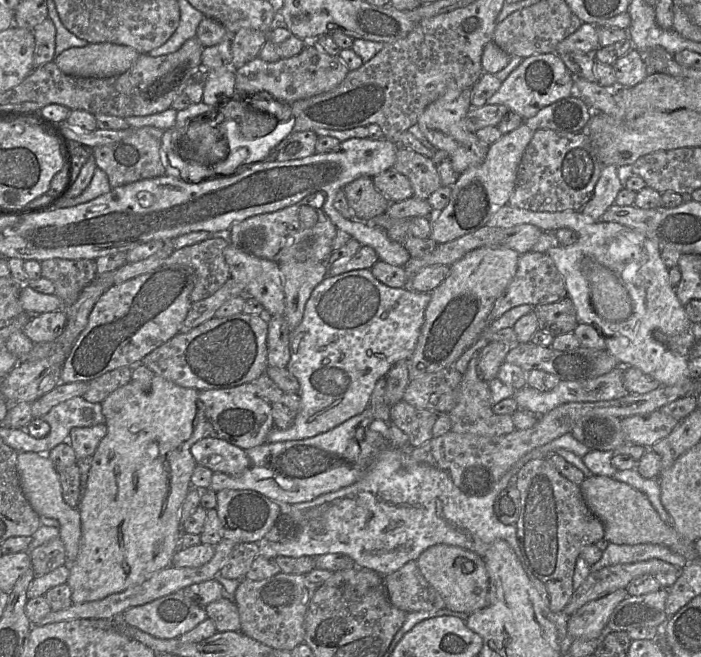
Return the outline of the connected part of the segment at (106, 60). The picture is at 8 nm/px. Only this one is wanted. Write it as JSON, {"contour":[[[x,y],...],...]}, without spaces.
{"contour":[[[113,43],[88,44],[63,51],[54,62],[65,74],[77,77],[112,77],[129,70],[140,53]]]}

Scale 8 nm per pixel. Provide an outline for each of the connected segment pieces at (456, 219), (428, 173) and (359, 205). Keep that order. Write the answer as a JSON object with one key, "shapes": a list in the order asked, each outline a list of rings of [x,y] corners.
{"shapes":[[[[524,123],[489,145],[488,153],[480,165],[472,166],[458,175],[451,186],[450,199],[439,212],[429,215],[430,238],[437,244],[444,244],[485,226],[491,216],[502,206],[508,204],[516,183],[518,166],[522,155],[535,131]]],[[[399,146],[393,168],[409,179],[415,198],[427,199],[430,194],[443,186],[432,158],[409,148]]],[[[362,176],[343,188],[349,206],[354,210],[356,218],[365,222],[384,213],[391,202],[377,190],[373,179]]]]}

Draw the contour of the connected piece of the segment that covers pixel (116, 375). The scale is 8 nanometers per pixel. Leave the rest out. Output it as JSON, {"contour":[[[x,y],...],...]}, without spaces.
{"contour":[[[122,366],[88,382],[82,397],[91,403],[101,403],[113,391],[132,381],[132,367]]]}

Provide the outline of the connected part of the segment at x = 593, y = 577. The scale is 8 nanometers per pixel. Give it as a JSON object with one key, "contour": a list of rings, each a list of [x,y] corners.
{"contour":[[[651,559],[590,571],[584,582],[574,591],[570,602],[563,611],[571,616],[590,601],[602,598],[615,590],[626,589],[629,583],[639,576],[655,575],[658,572],[679,572],[680,570],[663,560]]]}

